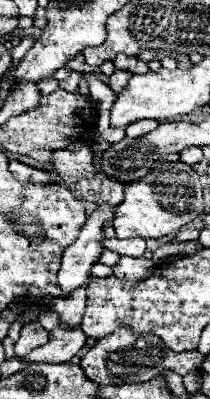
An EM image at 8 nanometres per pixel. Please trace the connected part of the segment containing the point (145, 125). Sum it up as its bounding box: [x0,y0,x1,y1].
[127,121,157,137]

